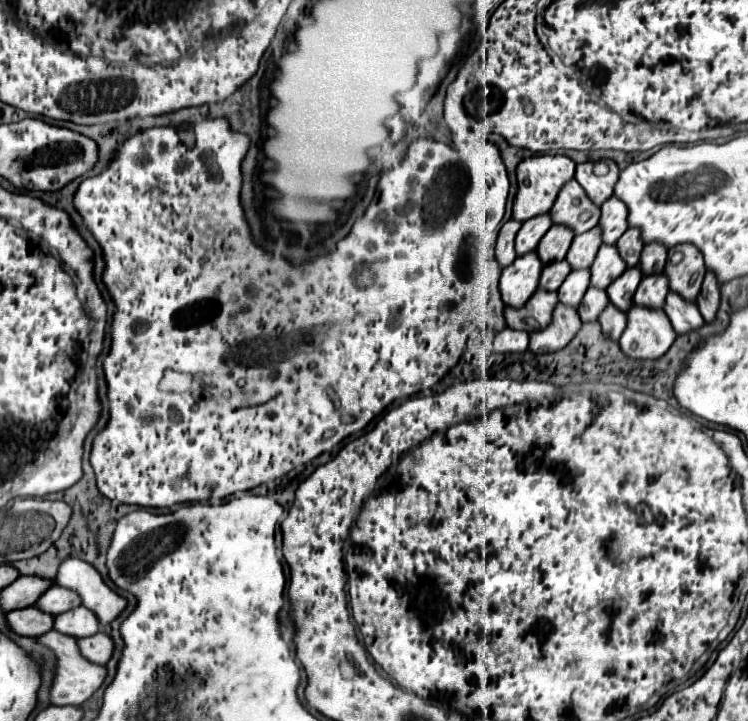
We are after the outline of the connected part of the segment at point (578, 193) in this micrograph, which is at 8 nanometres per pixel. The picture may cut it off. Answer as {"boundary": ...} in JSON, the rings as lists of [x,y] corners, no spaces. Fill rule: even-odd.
{"boundary":[[[571,180],[571,182],[567,182],[561,188],[561,192],[559,192],[559,196],[557,196],[557,200],[555,200],[555,204],[553,204],[553,208],[551,208],[549,214],[551,214],[551,220],[555,224],[565,224],[565,226],[573,228],[575,234],[583,234],[589,228],[597,226],[599,216],[601,216],[601,210],[591,200],[587,200],[587,194],[579,186],[579,182],[577,180]],[[585,210],[591,210],[593,216],[583,222],[579,216]]]}

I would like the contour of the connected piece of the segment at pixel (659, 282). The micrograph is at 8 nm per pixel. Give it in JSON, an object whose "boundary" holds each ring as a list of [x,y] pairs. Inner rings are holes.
{"boundary":[[[663,272],[661,274],[649,274],[649,276],[643,276],[643,280],[639,282],[639,290],[635,290],[633,302],[639,306],[663,308],[667,292],[669,292],[667,276]]]}

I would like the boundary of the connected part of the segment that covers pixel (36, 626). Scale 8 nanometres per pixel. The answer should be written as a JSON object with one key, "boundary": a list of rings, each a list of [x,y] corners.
{"boundary":[[[37,606],[13,610],[7,614],[7,622],[17,634],[35,636],[35,638],[49,632],[53,628],[53,620],[55,620],[55,616],[39,610]]]}

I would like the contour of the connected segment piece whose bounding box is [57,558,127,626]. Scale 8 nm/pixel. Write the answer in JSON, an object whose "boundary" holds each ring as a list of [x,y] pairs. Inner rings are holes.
{"boundary":[[[67,558],[57,574],[57,584],[75,590],[83,606],[93,610],[101,626],[109,626],[127,606],[127,600],[113,592],[101,578],[101,574],[85,560]]]}

